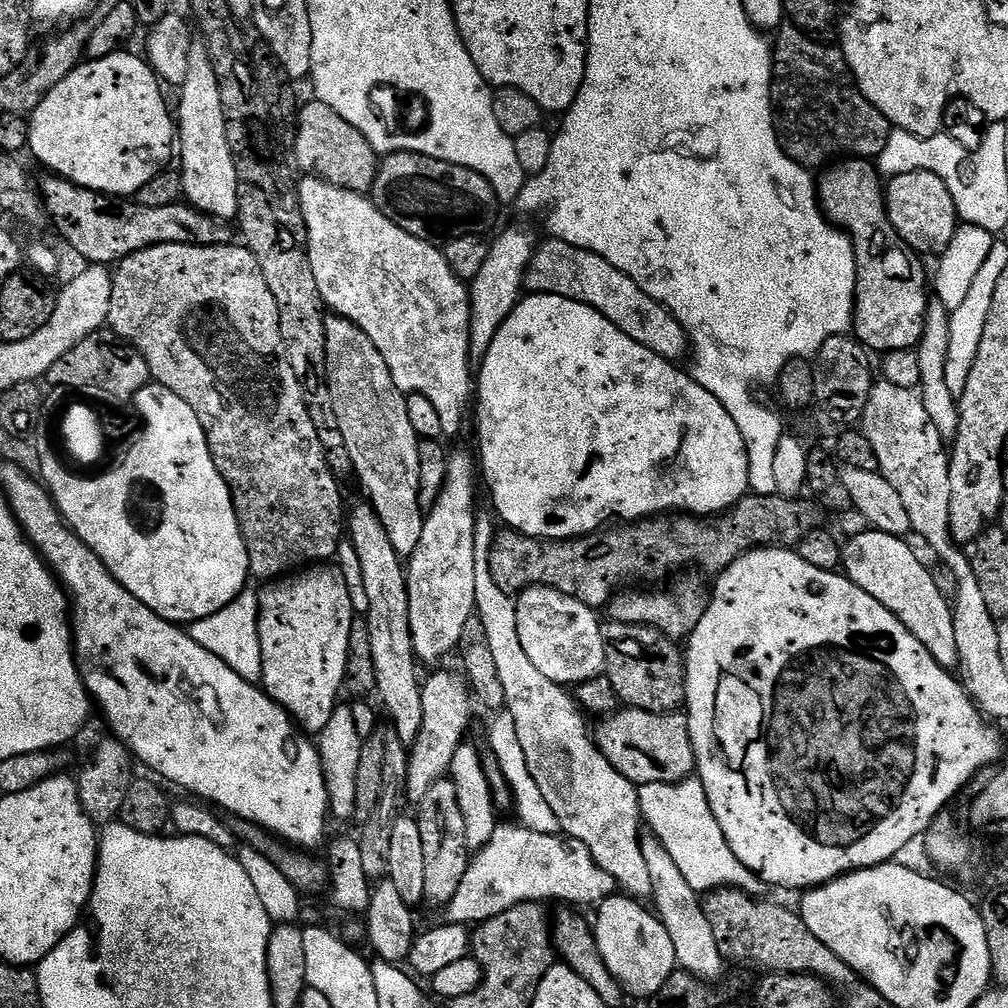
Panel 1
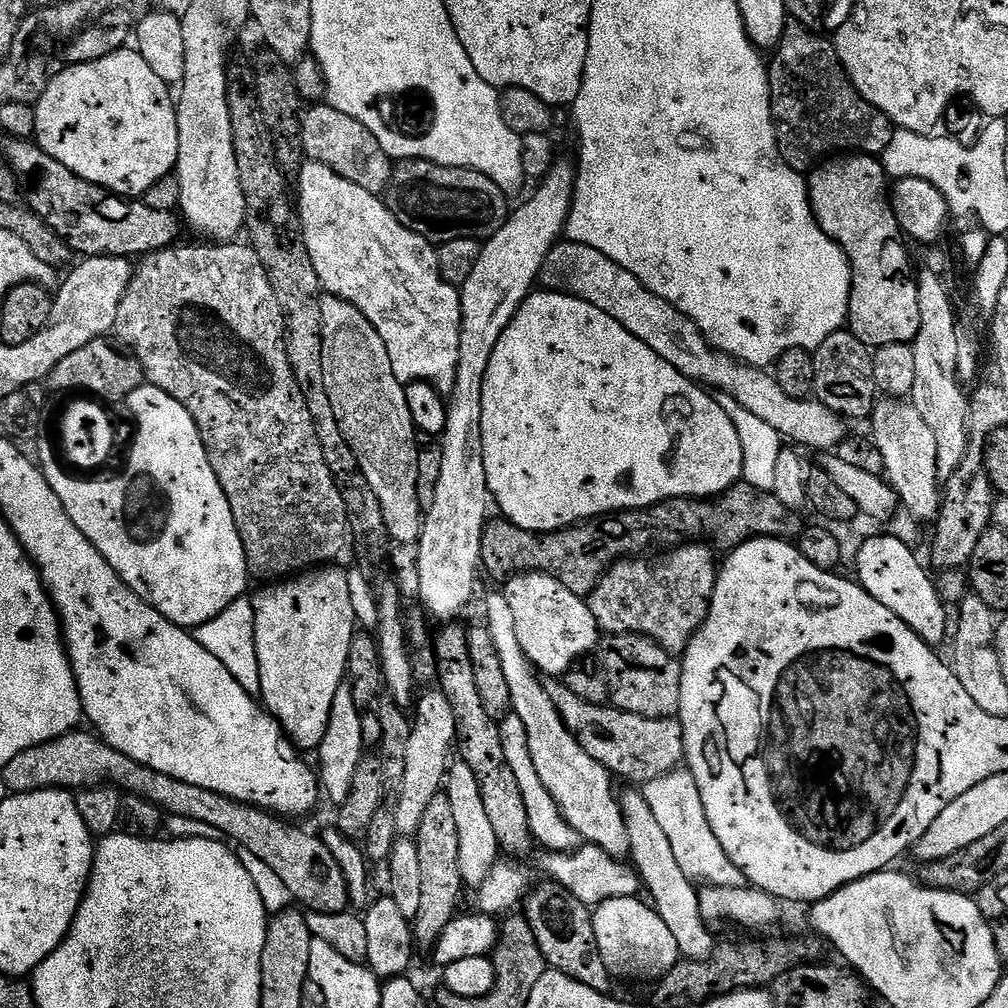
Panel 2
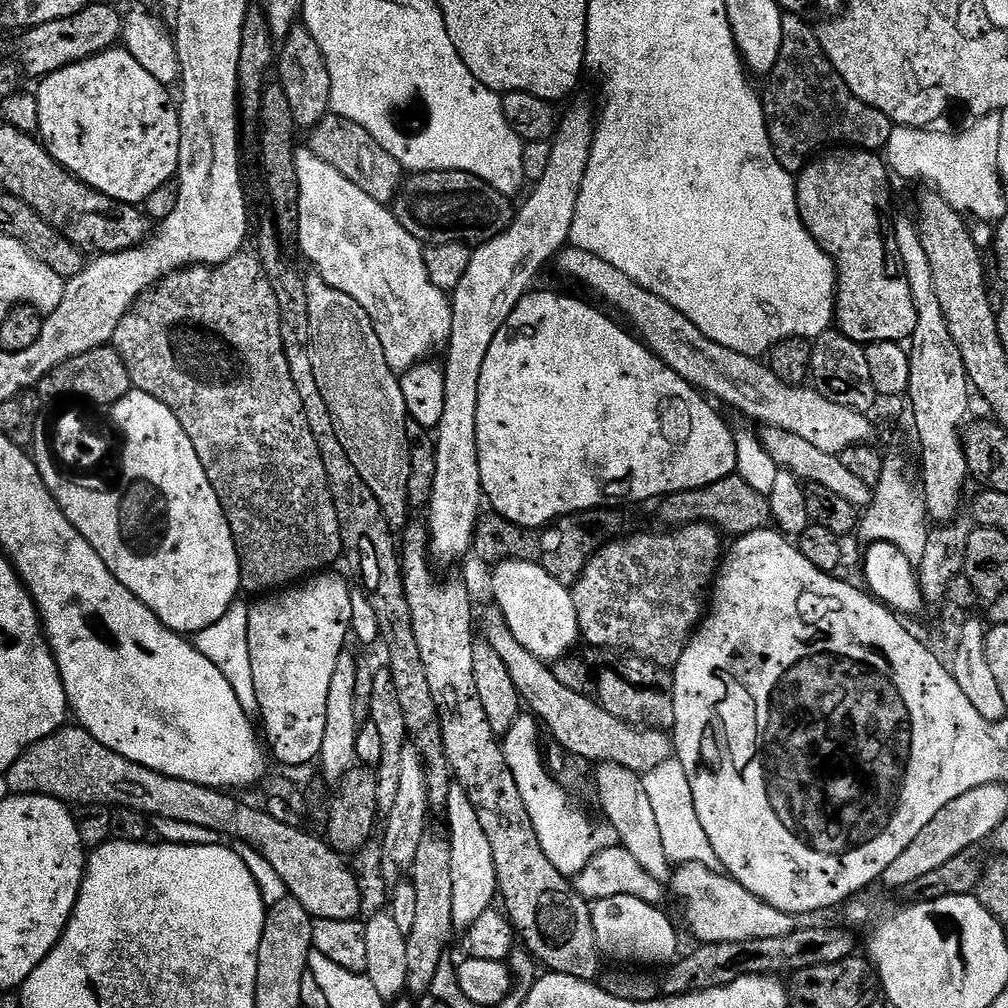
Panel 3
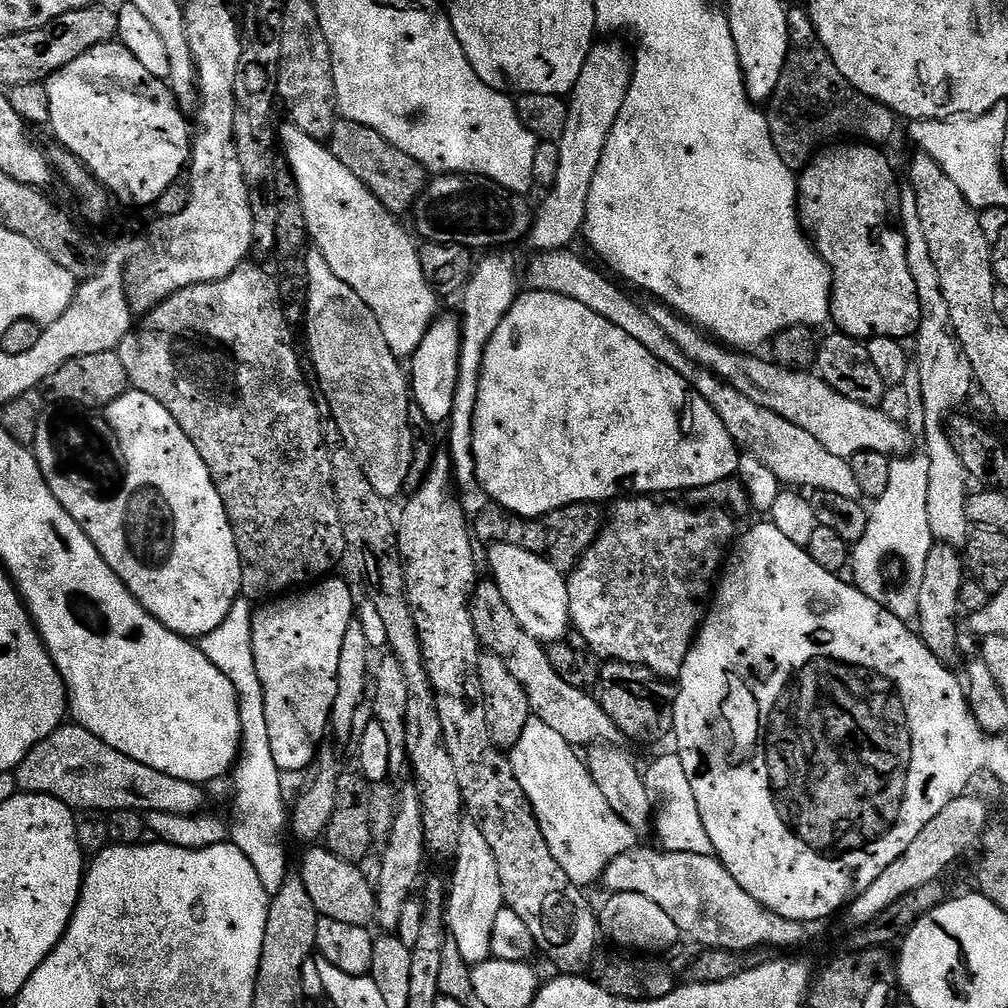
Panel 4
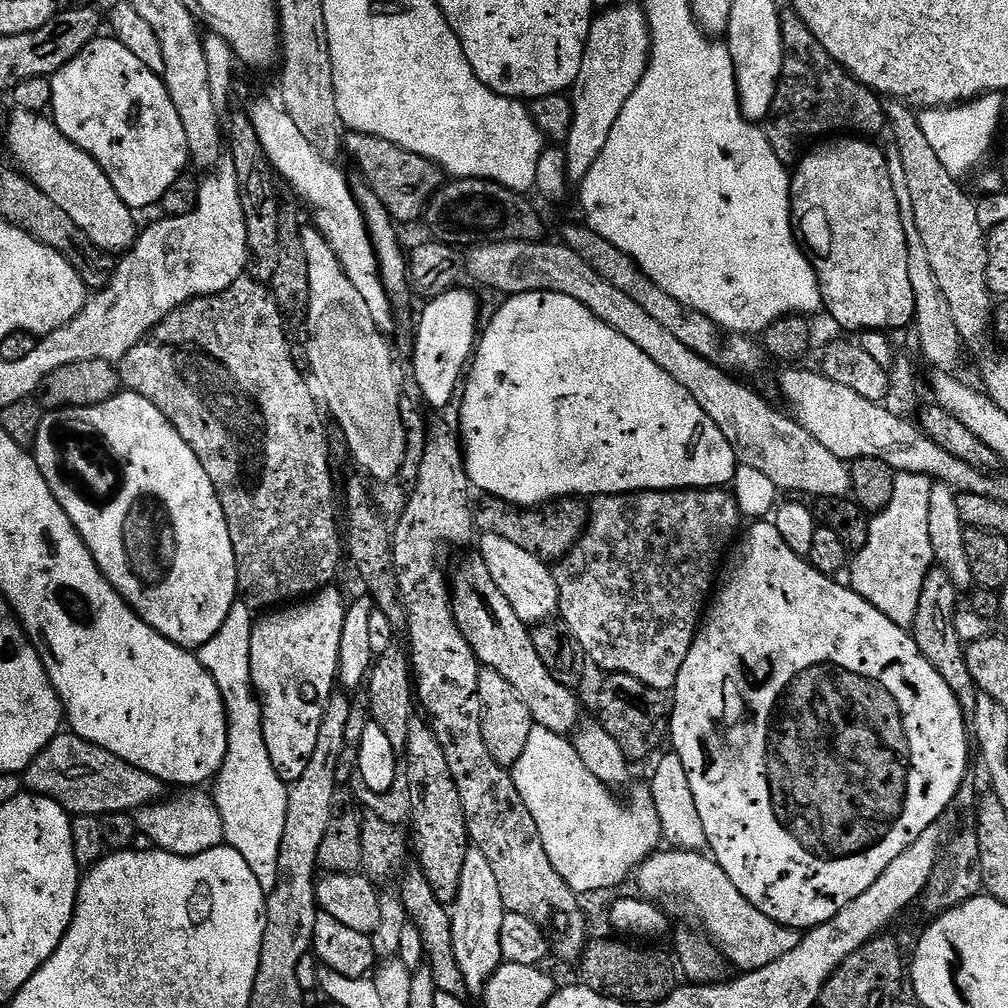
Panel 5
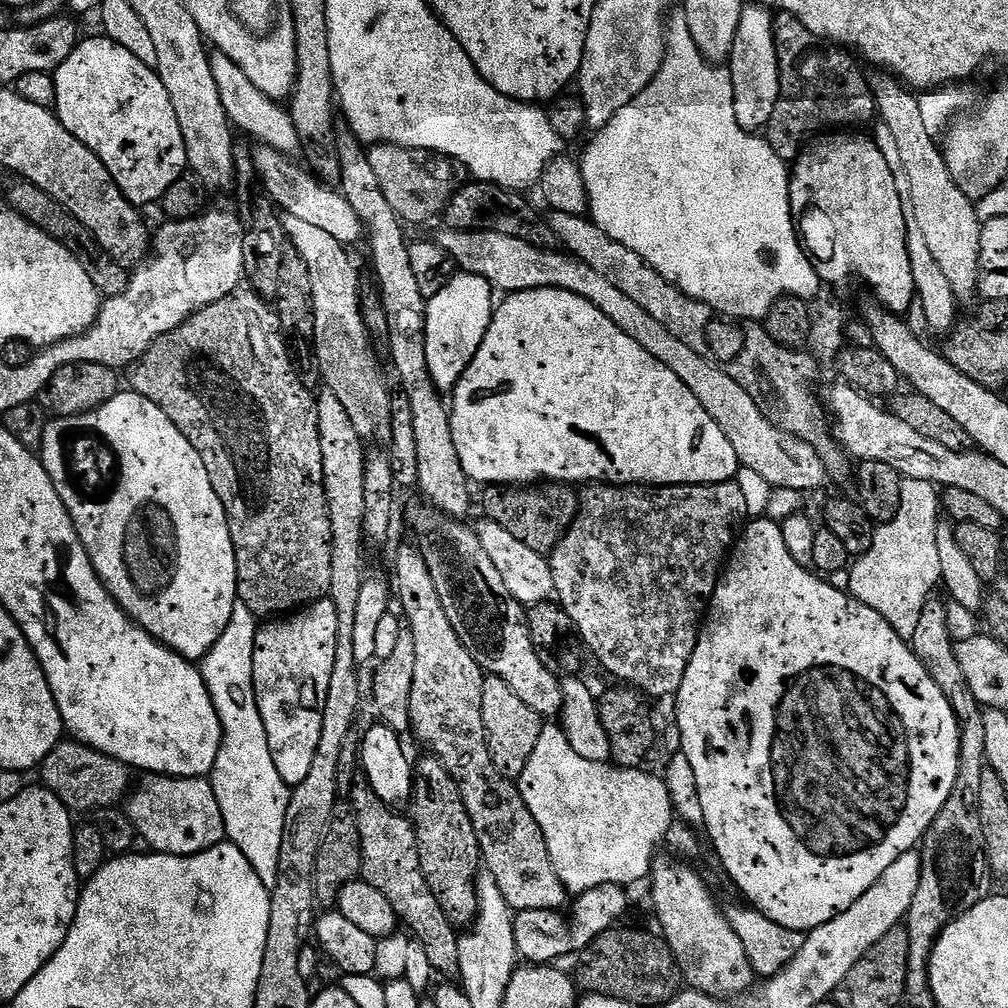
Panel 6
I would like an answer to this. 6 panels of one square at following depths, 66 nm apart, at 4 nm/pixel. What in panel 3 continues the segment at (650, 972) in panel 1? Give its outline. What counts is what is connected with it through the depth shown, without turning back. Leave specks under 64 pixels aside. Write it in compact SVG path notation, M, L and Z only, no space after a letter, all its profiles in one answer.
M619 896L618 898L602 898L601 900L595 901L591 905L592 909L592 921L594 922L594 934L596 935L596 941L600 947L601 953L605 957L613 956L616 960L625 960L625 965L628 966L652 966L648 964L664 964L663 966L668 966L677 959L678 951L676 952L676 947L679 946L680 940L676 937L676 928L672 925L672 920L663 912L660 908L655 908L657 905L650 900L643 900L642 898L630 898L629 896Z

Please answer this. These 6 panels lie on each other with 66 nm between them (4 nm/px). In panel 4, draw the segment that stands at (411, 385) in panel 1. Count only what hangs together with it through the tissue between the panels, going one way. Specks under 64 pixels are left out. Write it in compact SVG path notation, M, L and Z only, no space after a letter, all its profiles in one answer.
M284 122L278 128L278 144L282 149L282 156L288 159L287 167L292 176L298 182L298 190L302 194L302 214L306 218L308 227L308 239L330 262L330 268L378 318L378 326L382 326L382 338L386 338L386 346L397 358L411 358L422 346L422 338L430 330L430 326L438 319L436 312L436 300L438 294L426 282L426 274L422 272L422 262L420 261L420 248L414 239L413 233L408 232L399 224L397 217L393 213L387 212L374 194L338 158L334 158L332 149L327 143L310 138L310 134L302 134L298 126L291 122Z

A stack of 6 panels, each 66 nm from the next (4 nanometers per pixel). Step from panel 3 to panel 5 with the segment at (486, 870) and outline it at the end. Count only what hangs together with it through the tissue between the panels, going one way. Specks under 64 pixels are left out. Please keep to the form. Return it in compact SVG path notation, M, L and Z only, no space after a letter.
M469 847L466 854L466 862L462 862L462 882L459 892L452 902L451 907L451 940L454 942L454 954L458 961L458 966L462 970L464 981L468 991L479 991L488 983L494 970L500 968L504 962L504 954L501 948L502 922L505 921L507 908L502 902L502 894L499 893L498 878L494 878L494 869L490 867L490 862L481 848Z

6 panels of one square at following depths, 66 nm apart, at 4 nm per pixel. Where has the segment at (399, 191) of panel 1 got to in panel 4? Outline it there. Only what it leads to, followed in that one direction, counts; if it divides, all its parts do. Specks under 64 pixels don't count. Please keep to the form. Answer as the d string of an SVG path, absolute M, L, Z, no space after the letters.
M440 174L432 179L425 183L410 212L416 219L415 235L421 241L496 250L499 244L512 244L531 233L534 208L521 193L506 190L484 176Z

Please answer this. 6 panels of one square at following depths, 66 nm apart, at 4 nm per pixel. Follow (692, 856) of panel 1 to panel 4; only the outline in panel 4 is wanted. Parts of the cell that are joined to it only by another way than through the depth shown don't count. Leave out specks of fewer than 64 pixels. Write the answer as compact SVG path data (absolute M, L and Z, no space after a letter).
M660 756L644 772L646 790L652 799L654 809L654 832L660 835L659 847L666 852L682 854L713 855L710 834L702 826L702 814L698 814L698 802L694 799L694 789L686 779L686 769L679 756Z

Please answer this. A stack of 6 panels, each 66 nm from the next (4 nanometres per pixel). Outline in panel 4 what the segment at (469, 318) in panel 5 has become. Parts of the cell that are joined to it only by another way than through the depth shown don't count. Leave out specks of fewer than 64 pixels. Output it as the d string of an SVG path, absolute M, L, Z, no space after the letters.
M441 315L430 326L422 346L410 358L410 400L433 426L447 425L454 410L454 394L460 373L460 321Z

